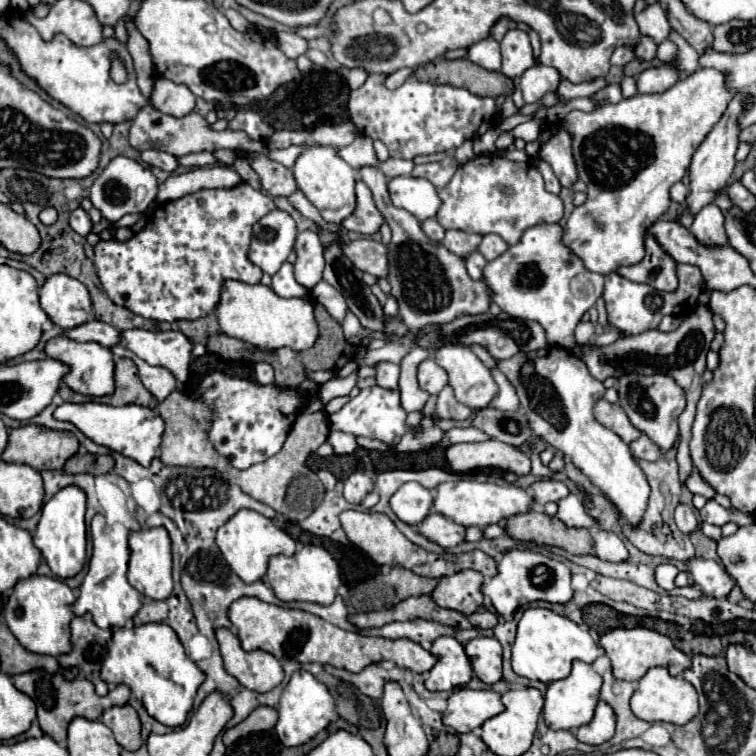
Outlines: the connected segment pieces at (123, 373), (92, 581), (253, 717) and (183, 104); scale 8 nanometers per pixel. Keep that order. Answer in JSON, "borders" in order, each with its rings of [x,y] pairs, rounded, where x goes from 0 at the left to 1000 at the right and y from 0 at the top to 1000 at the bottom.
{"borders":[[[[159,474],[153,479],[151,489],[151,503],[153,503],[153,516],[146,524],[138,524],[138,534],[148,537],[167,537],[167,534],[185,534],[196,540],[206,540],[209,529],[190,516],[183,495],[180,495],[180,481],[169,474]]],[[[127,680],[122,688],[122,738],[116,743],[116,759],[106,775],[106,788],[98,796],[95,807],[101,815],[122,812],[127,828],[132,831],[164,831],[172,817],[185,807],[188,788],[167,767],[169,749],[169,706],[172,701],[164,693],[151,693],[143,706],[135,704],[138,683]]],[[[344,934],[344,937],[339,937],[323,955],[317,955],[317,958],[312,958],[310,963],[299,966],[296,974],[294,974],[294,979],[296,979],[299,987],[304,987],[310,979],[315,979],[315,976],[320,976],[320,974],[325,974],[325,971],[360,966],[362,958],[365,958],[365,952],[368,952],[368,944],[365,944],[362,937],[357,937],[357,934]]],[[[206,103],[198,124],[198,140],[225,153],[243,153],[254,148],[257,138],[259,127],[243,111],[230,111],[220,103]]]]}

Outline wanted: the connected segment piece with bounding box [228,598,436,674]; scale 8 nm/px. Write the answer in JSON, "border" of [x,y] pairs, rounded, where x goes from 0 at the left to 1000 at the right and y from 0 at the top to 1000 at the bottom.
{"border":[[[317,791],[302,804],[302,817],[307,828],[315,833],[315,844],[323,860],[349,860],[362,865],[365,870],[384,870],[392,876],[421,876],[437,878],[444,884],[455,884],[460,889],[476,889],[492,876],[519,873],[529,884],[540,884],[545,889],[566,889],[577,873],[574,868],[561,860],[556,852],[529,844],[529,847],[511,847],[495,841],[479,841],[474,836],[458,836],[410,810],[402,807],[384,807],[370,804],[362,799],[344,796],[341,791]]]}

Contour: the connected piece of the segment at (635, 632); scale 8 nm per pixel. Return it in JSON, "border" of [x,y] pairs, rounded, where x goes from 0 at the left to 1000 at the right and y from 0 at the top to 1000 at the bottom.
{"border":[[[812,831],[802,839],[794,841],[794,854],[802,860],[802,868],[807,870],[810,876],[810,892],[817,897],[817,899],[847,899],[857,884],[862,881],[876,881],[876,884],[884,884],[884,889],[889,894],[897,894],[899,889],[905,889],[910,881],[913,881],[913,870],[894,860],[889,847],[868,833],[857,833],[857,831]]]}

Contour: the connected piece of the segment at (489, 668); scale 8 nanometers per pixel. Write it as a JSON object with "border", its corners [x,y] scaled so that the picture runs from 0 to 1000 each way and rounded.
{"border":[[[627,844],[614,854],[614,860],[622,868],[627,892],[638,902],[656,905],[664,899],[664,854],[656,844]]]}

